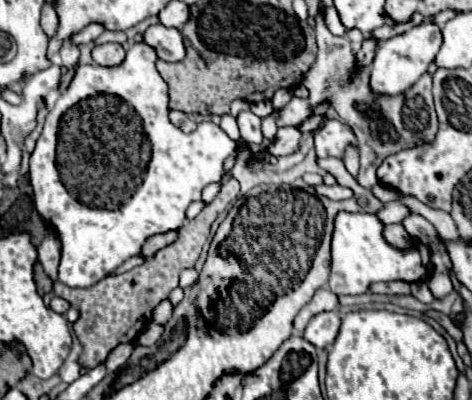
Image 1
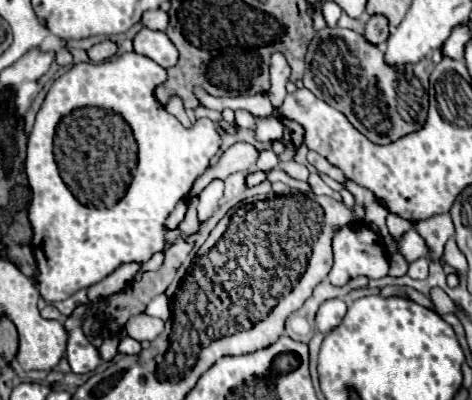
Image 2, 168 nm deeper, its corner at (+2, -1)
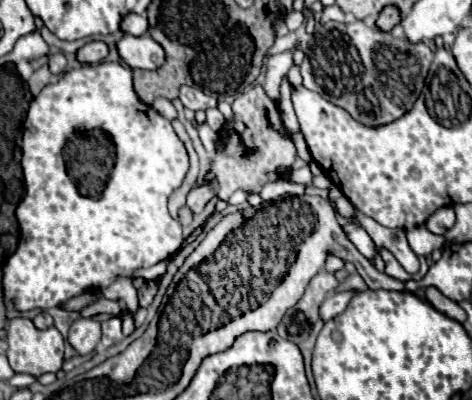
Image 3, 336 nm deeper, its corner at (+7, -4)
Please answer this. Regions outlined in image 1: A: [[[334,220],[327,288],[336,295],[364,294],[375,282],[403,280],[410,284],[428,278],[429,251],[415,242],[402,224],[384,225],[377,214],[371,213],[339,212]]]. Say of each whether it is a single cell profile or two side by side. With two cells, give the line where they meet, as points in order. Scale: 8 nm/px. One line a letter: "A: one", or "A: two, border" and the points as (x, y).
A: two, border (384, 225), (382, 232), (384, 238), (396, 248), (404, 250), (416, 242)

